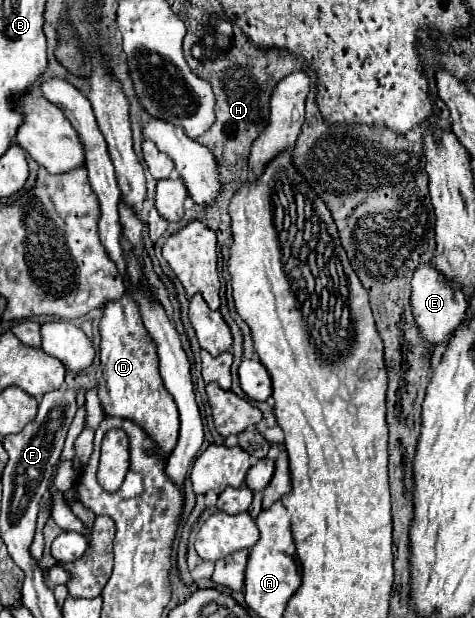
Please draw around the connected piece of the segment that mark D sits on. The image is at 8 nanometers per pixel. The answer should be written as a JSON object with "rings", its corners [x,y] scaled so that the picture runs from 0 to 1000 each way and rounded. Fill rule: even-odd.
{"rings":[[[274,469],[261,472],[253,485],[223,489],[215,498],[211,534],[211,592],[215,612],[206,618],[206,641],[223,663],[223,673],[274,676],[299,689],[337,722],[337,735],[354,738],[375,709],[375,663],[362,638],[345,628],[333,599],[328,553],[299,524],[295,498],[278,482]]]}

